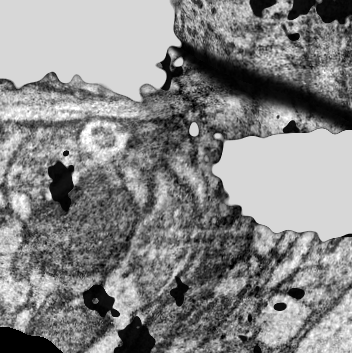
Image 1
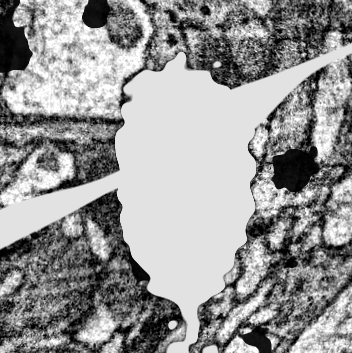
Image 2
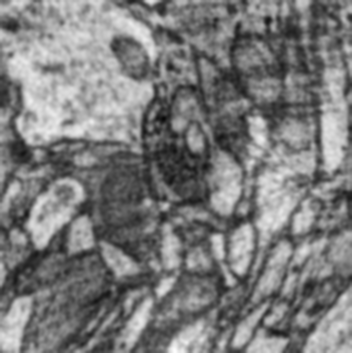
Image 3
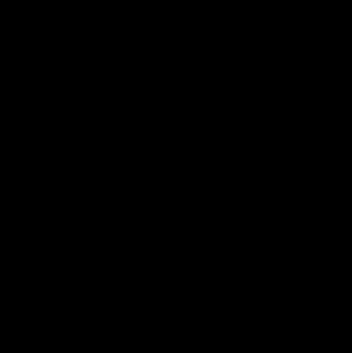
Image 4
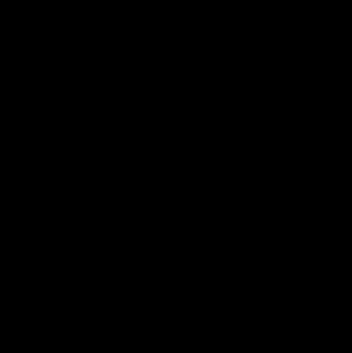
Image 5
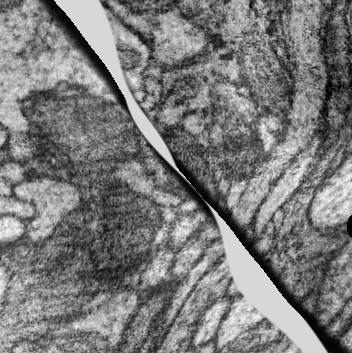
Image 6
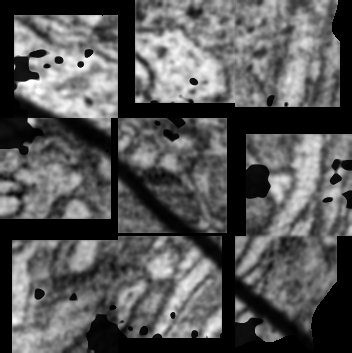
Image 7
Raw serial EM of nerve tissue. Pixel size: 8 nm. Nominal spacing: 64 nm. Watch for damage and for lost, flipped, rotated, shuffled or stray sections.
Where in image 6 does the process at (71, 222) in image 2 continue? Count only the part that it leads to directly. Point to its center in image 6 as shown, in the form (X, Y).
(52, 200)

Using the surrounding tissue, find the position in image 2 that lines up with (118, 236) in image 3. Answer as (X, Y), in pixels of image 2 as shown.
(106, 226)

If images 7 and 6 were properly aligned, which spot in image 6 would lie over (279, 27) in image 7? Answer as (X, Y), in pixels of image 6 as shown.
(284, 10)

